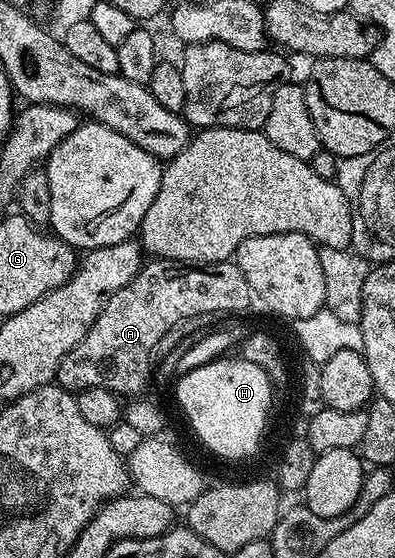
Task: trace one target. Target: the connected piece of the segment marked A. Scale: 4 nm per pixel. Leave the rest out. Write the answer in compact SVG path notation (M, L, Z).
M150 260L142 264L139 275L135 275L127 287L119 287L119 291L107 299L107 307L103 307L99 319L95 319L91 331L87 331L63 363L59 363L56 384L70 391L107 387L118 395L144 394L141 392L148 387L149 377L151 381L157 344L176 325L196 317L209 317L212 313L241 313L249 301L251 290L236 260L216 261L210 265Z

